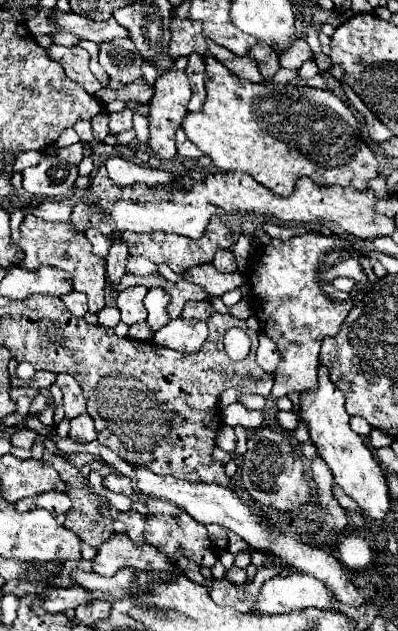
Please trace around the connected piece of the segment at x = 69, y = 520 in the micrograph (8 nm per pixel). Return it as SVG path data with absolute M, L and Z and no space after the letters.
M47 447L45 453L43 453L43 463L49 463L49 465L59 473L61 481L65 481L65 483L69 483L69 485L73 487L73 489L67 493L67 495L71 497L71 501L73 501L73 507L65 513L65 527L67 527L69 531L73 531L81 541L85 541L85 543L89 543L93 549L97 549L105 539L109 539L109 535L113 535L113 521L107 519L107 517L103 517L103 515L99 515L99 511L97 511L97 507L99 507L101 503L107 503L107 499L95 495L93 491L89 491L89 481L81 475L81 469L73 467L65 457L53 453L49 447Z

